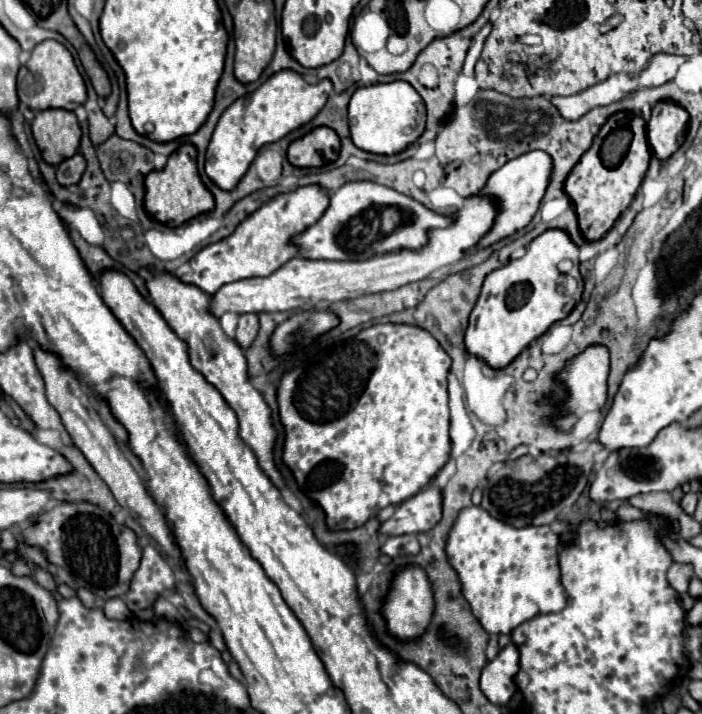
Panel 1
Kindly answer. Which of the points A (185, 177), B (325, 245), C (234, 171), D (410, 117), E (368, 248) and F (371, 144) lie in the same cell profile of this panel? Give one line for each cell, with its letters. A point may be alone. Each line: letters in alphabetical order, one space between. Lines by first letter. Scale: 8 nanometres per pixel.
A
B E
C
D F

